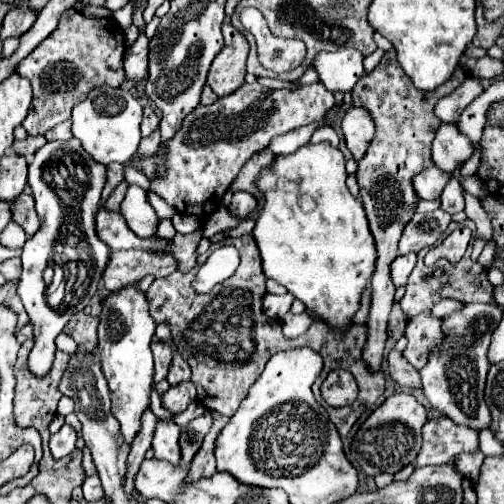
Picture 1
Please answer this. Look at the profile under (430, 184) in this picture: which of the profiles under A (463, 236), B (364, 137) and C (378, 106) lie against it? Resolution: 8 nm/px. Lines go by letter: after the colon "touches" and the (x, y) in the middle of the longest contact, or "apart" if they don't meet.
A: apart
B: apart
C: touches (414, 176)

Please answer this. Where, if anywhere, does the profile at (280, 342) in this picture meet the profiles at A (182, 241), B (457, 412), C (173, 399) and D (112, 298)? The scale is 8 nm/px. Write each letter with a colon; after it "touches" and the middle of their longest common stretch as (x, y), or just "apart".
A: touches (191, 269)
B: apart
C: touches (194, 387)
D: touches (149, 308)

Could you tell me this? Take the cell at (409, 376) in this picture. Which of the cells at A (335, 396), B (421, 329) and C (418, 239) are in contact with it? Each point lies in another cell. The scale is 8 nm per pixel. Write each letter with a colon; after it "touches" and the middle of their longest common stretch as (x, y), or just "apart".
A: apart
B: touches (410, 362)
C: apart

